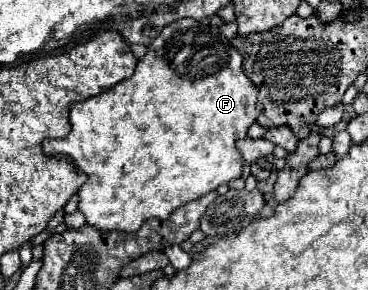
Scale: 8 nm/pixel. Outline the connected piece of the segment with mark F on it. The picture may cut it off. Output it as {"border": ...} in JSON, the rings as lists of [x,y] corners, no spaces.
{"border":[[[182,18],[182,20],[168,24],[158,34],[158,38],[154,38],[154,42],[148,46],[146,56],[138,62],[134,76],[118,82],[114,88],[110,88],[110,90],[106,90],[98,96],[92,96],[88,100],[82,100],[82,102],[76,102],[74,106],[70,106],[72,134],[62,138],[62,140],[46,140],[42,148],[44,148],[46,154],[48,152],[62,152],[62,154],[70,156],[76,162],[76,166],[88,174],[88,182],[78,192],[78,196],[80,196],[78,210],[84,214],[84,218],[90,226],[96,226],[98,230],[136,232],[146,220],[150,220],[150,218],[166,220],[178,206],[182,206],[182,204],[186,204],[194,198],[200,198],[210,190],[218,190],[220,184],[226,184],[226,182],[242,176],[244,158],[242,158],[242,154],[238,154],[234,144],[236,144],[236,140],[246,138],[248,126],[254,124],[256,118],[260,116],[260,108],[256,104],[256,98],[258,98],[258,88],[242,72],[242,56],[230,44],[230,40],[226,36],[222,36],[214,26],[200,26],[200,22],[194,22],[192,18]]]}

